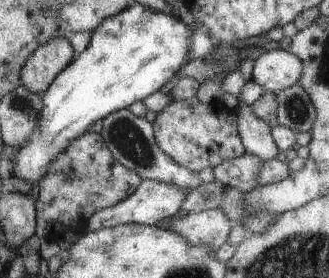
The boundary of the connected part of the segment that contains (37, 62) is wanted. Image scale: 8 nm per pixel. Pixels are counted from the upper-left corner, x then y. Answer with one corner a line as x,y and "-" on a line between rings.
59,35
49,39
45,45
39,45
29,57
22,70
21,84
29,91
45,93
55,81
55,77
75,58
75,52
67,35

